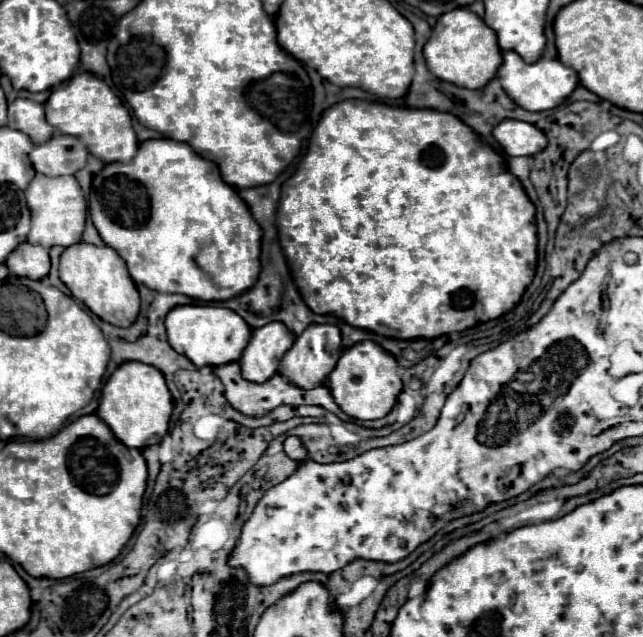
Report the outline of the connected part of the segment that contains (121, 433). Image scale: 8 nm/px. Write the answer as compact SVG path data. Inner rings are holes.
M121 364L101 392L97 416L111 428L111 432L131 448L145 448L159 444L169 430L169 418L173 412L173 398L165 384L163 374L149 364Z

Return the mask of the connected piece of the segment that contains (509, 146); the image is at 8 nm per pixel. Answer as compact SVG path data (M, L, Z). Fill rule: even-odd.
M503 120L493 136L509 156L533 156L547 146L547 136L537 126L521 120Z

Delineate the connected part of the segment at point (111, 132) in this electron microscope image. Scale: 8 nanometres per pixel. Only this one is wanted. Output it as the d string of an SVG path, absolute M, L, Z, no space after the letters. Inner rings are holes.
M79 72L57 86L45 102L45 116L53 128L79 138L85 148L103 162L129 162L139 148L129 110L95 74Z

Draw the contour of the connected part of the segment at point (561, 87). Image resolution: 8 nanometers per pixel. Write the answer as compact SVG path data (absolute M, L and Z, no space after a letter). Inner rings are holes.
M503 52L503 64L499 66L497 78L501 80L511 100L515 100L515 104L519 104L529 112L543 112L557 108L579 86L577 72L573 68L567 68L557 58L555 60L541 58L535 64L527 64L517 52Z

